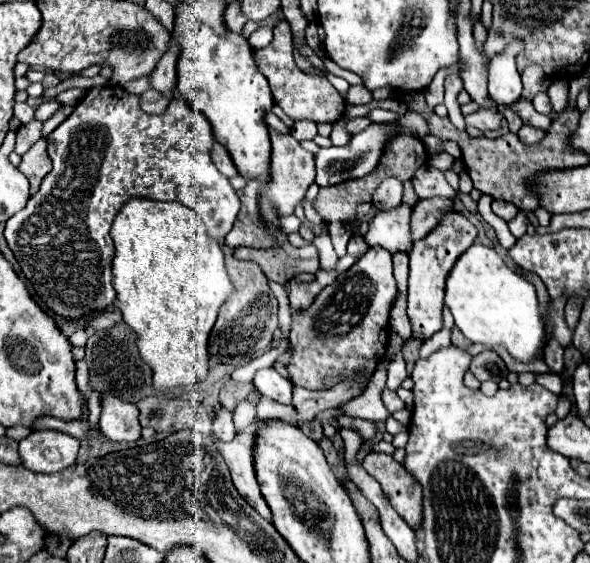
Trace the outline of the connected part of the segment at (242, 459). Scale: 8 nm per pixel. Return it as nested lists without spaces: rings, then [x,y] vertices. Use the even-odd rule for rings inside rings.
[[[261,422],[251,424],[249,428],[245,428],[241,434],[235,436],[233,442],[219,442],[219,450],[223,460],[227,462],[229,470],[231,470],[231,478],[233,484],[237,488],[237,492],[267,520],[271,522],[271,510],[267,506],[267,502],[261,496],[255,472],[253,472],[253,444],[255,444],[255,434],[261,428]]]

